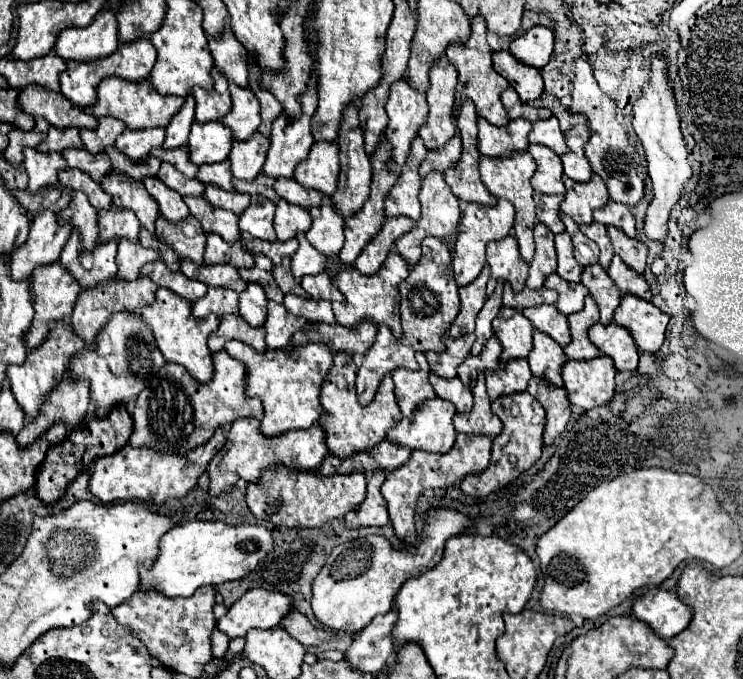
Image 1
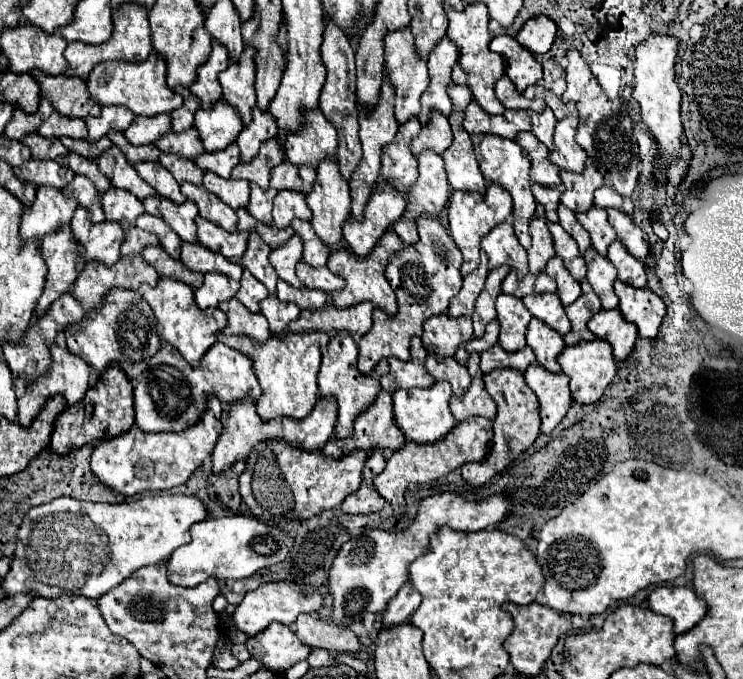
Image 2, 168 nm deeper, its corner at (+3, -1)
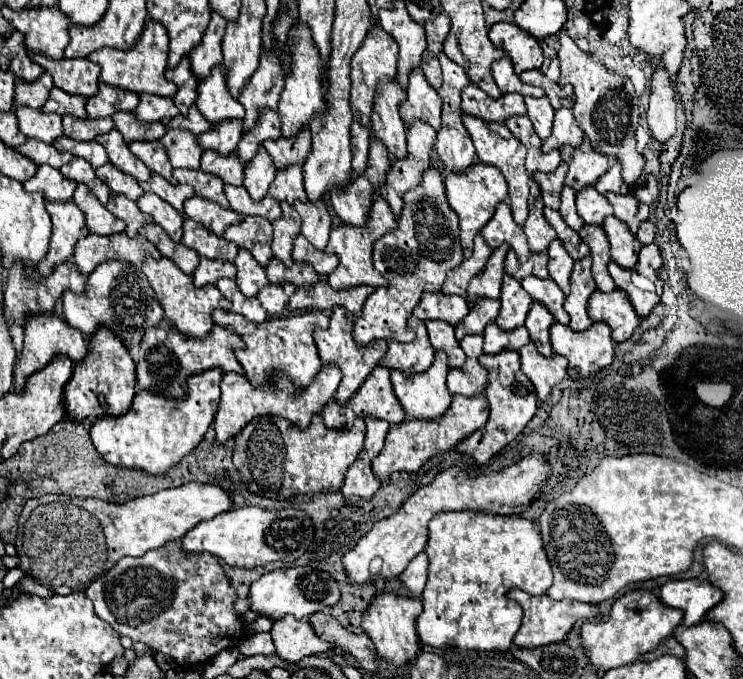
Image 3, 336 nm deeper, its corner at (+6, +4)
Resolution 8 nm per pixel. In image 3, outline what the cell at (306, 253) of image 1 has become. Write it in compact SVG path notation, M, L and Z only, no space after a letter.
M308 201L308 203L294 203L296 211L302 217L302 235L316 247L324 249L328 243L328 233L332 229L332 217L328 213L328 207L324 201Z

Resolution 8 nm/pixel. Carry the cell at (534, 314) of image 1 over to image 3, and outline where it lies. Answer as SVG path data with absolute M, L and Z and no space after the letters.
M530 275L522 279L522 287L530 293L534 301L544 303L558 323L568 325L568 313L564 311L564 293L552 279L538 279Z

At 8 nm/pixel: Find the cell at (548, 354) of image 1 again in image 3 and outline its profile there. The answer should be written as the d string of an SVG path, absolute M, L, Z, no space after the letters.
M534 301L526 317L526 327L530 331L530 339L538 345L538 351L546 357L552 357L552 345L550 345L550 333L548 333L552 323L554 323L552 313L544 305Z

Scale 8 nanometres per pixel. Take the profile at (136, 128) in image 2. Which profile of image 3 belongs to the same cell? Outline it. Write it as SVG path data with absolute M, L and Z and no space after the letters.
M142 93L140 105L136 107L136 115L144 123L170 119L170 117L176 117L178 113L180 111L176 109L172 97L158 97L158 95L152 95L152 93Z

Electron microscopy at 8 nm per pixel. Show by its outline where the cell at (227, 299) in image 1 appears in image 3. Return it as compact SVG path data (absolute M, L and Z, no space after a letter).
M202 257L200 265L194 269L194 285L196 287L204 287L204 285L212 285L222 277L236 277L236 267L230 261L218 261L218 259L206 259Z

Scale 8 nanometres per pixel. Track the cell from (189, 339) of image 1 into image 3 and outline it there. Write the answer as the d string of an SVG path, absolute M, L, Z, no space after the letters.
M146 257L142 263L142 271L148 277L158 301L164 307L164 317L176 325L178 331L190 337L206 337L212 329L212 311L214 309L230 309L230 301L222 297L216 285L206 285L206 287L196 287L192 283L192 275L186 275L178 269L178 265L166 257L162 259L152 259Z

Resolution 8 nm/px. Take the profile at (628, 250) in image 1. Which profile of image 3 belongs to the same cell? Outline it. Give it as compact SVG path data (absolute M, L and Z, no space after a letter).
M632 191L626 193L626 195L606 193L606 199L612 203L614 215L618 219L622 219L624 223L628 223L628 227L630 227L632 233L636 233L638 227L648 219L650 207L646 203L640 203Z

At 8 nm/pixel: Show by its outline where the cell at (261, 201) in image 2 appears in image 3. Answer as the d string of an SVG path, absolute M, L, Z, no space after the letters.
M260 147L254 159L246 165L246 177L244 177L244 187L248 189L254 201L260 201L268 193L268 187L274 181L274 175L276 175L276 167L272 157L264 147Z

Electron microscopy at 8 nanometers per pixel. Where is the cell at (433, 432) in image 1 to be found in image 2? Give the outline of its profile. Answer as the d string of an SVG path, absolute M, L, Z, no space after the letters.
M435 382L429 390L399 390L393 394L393 414L395 424L405 434L407 440L417 444L435 444L443 440L457 424L449 410L451 386L447 382Z

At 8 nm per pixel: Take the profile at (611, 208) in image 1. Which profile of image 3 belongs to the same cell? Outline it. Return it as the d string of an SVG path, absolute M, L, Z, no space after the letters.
M614 161L612 165L610 165L610 169L596 181L596 189L600 191L600 193L608 193L608 191L614 191L614 193L626 193L626 191L630 191L630 187L624 183L624 179L622 179L622 167L620 167L620 163L618 161Z

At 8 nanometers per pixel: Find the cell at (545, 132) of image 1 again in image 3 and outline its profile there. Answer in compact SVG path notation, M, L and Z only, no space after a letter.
M526 97L526 107L528 107L528 117L534 123L534 129L540 139L550 137L552 133L552 119L554 119L554 109L548 101L548 97Z

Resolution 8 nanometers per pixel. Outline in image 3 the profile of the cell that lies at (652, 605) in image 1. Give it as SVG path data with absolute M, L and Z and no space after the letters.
M704 577L668 581L660 589L660 601L664 605L684 611L682 625L686 627L698 625L704 615L722 601L722 597L722 591Z

